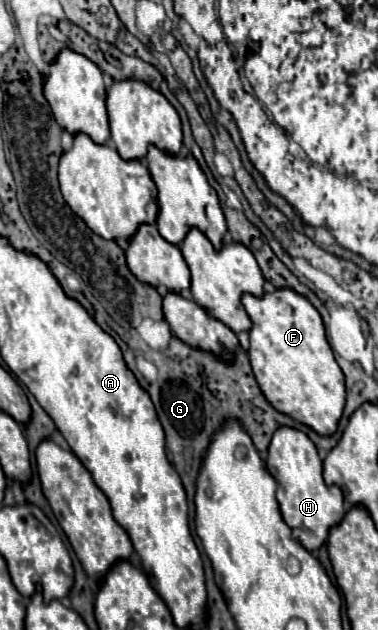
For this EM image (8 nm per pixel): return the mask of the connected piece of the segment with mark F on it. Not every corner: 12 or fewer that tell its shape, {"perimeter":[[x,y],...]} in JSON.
{"perimeter":[[245,293],[249,359],[279,413],[333,435],[345,377],[317,309]]}

